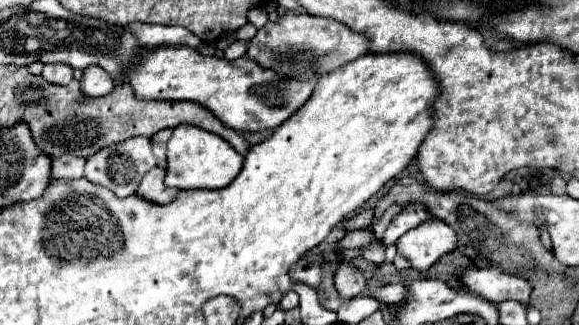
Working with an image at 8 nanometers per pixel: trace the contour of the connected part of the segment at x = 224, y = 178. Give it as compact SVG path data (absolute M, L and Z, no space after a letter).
M176 126L168 140L168 164L166 164L166 186L174 188L224 188L242 170L244 156L240 156L224 138L218 134L200 130L196 126Z

